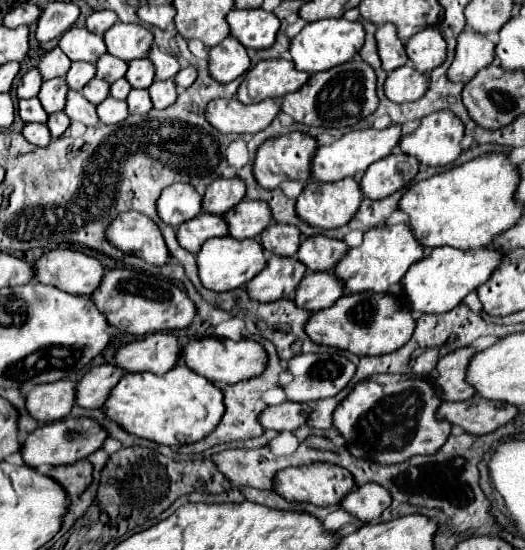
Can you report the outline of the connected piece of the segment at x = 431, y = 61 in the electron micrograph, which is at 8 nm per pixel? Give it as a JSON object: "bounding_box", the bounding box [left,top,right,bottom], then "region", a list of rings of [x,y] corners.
{"bounding_box":[405,26,447,72],"region":[[[431,26],[431,28],[423,28],[423,32],[417,32],[415,36],[411,36],[411,40],[407,40],[405,48],[407,48],[409,60],[415,64],[417,70],[431,72],[433,68],[443,64],[447,42],[443,40],[441,32],[435,26]]]}

